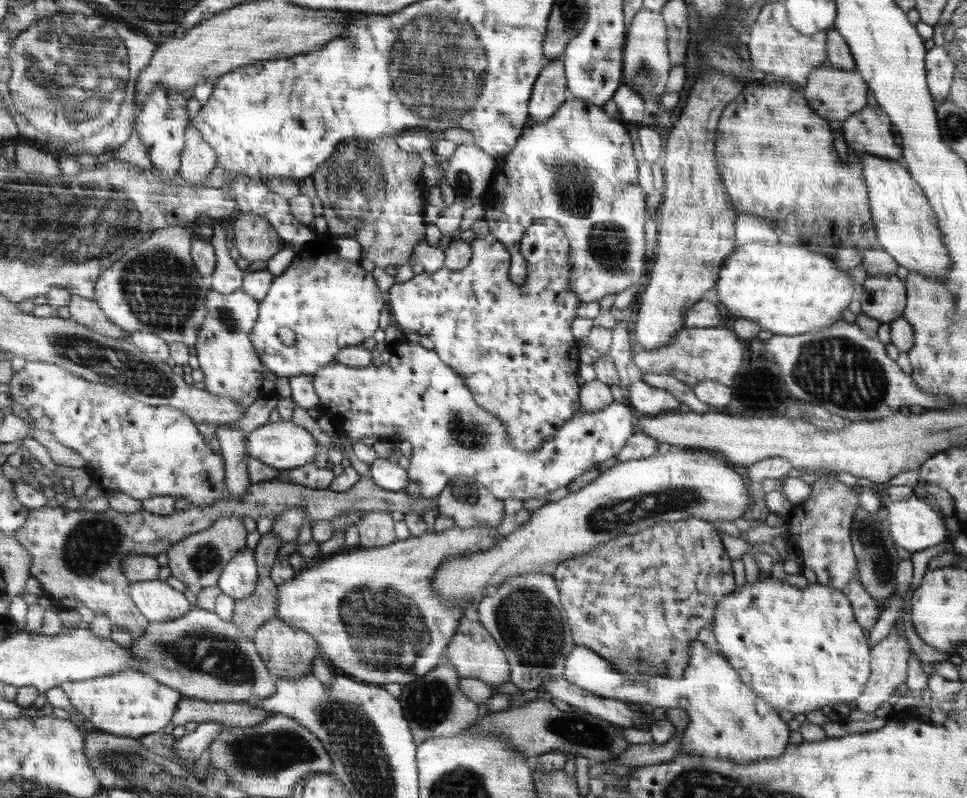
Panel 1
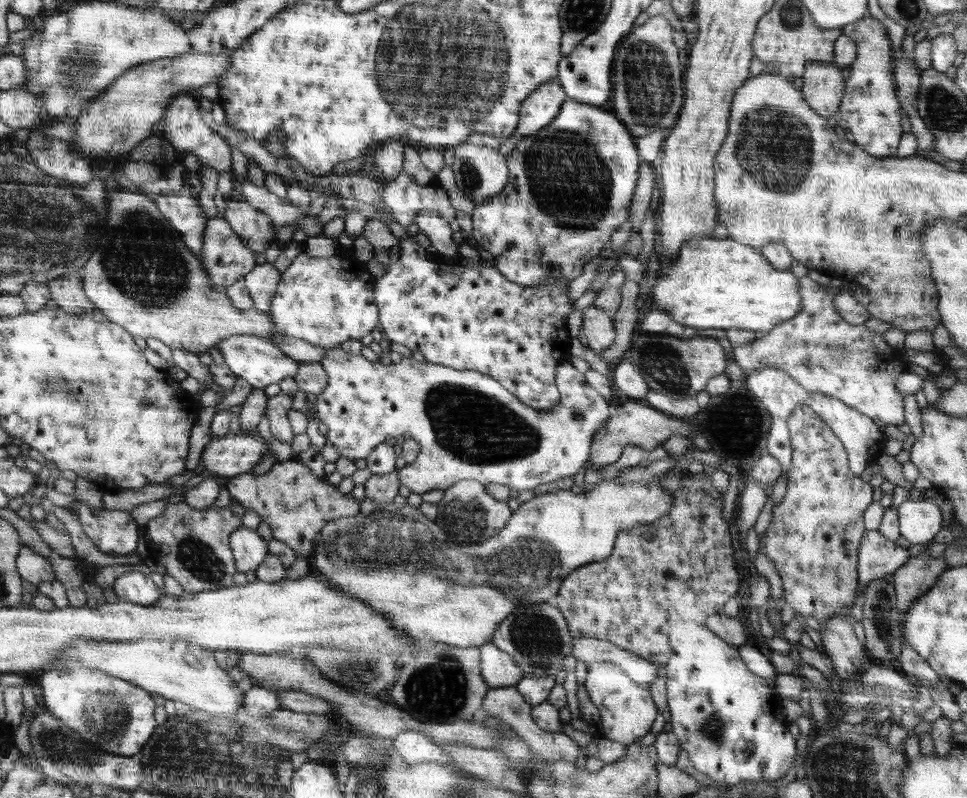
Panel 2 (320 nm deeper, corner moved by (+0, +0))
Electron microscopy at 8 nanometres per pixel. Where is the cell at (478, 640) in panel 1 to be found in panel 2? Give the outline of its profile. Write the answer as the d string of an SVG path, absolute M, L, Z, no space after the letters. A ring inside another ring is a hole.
M491 642L478 648L480 674L489 688L513 687L522 681L524 674L514 663L510 653L496 648Z

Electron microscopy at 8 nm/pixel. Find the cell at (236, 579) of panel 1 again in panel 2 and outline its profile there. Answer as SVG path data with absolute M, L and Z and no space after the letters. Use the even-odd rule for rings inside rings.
M248 527L237 528L230 536L230 545L239 572L252 572L264 562L267 551L267 541Z

